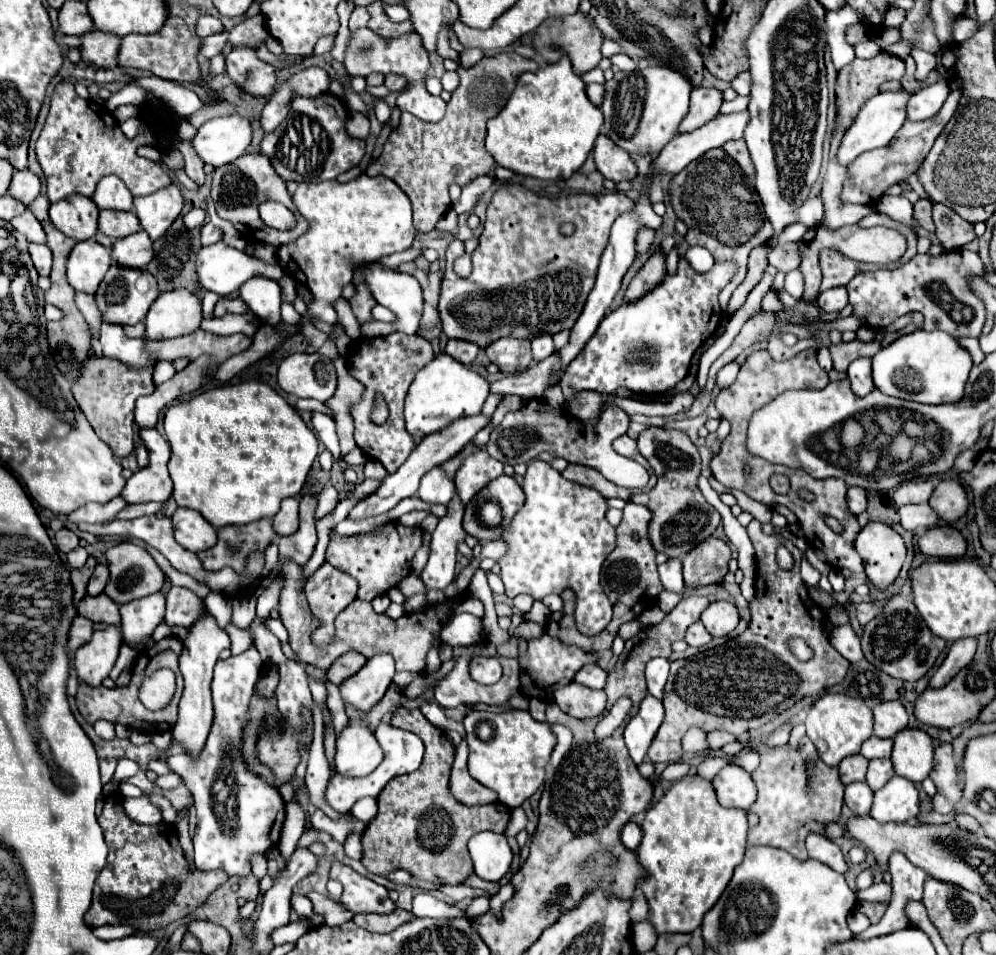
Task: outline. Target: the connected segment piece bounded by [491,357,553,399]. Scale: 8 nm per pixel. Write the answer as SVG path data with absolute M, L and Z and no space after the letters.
M551 357L537 363L535 367L521 371L519 375L507 375L499 381L493 381L491 393L497 393L497 395L513 393L513 395L519 395L519 397L525 397L525 399L541 397L543 389L545 389L545 377L549 377L549 369L553 369Z

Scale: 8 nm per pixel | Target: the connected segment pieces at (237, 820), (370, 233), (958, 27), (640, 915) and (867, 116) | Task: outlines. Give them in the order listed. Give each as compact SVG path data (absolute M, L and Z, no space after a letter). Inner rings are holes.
M247 649L241 655L231 655L227 661L217 661L211 683L215 719L201 757L197 761L189 761L189 755L183 753L164 759L171 771L185 777L185 783L195 799L197 869L223 869L229 877L247 877L251 873L253 855L265 855L273 845L277 845L285 823L283 797L273 785L253 773L243 759L243 731L249 721L249 701L261 669L263 659L257 649ZM217 781L225 781L225 785L215 785ZM273 827L275 837L271 837Z
M367 173L349 183L299 183L293 203L307 219L309 229L297 241L279 247L279 265L285 275L297 279L313 293L313 301L307 305L309 315L303 315L303 325L313 323L313 317L333 325L337 321L333 303L341 297L343 287L351 283L353 267L411 247L415 239L411 203L397 183L383 175L369 177Z
M959 15L957 19L953 19L951 27L953 27L953 37L955 37L955 41L961 43L961 41L969 39L969 37L977 31L979 25L977 25L977 21L973 21L973 19L965 17L965 15Z
M641 891L633 897L629 915L631 915L631 921L633 921L633 923L635 923L635 921L643 921L643 919L647 919L647 915L649 915L649 905L647 905L645 895L643 895Z
M905 89L897 91L897 93L881 93L881 95L875 95L871 97L869 101L865 101L865 105L861 107L857 119L853 121L853 125L847 129L841 145L839 145L839 151L837 151L837 161L841 165L849 165L857 159L857 155L861 155L863 151L869 151L869 149L877 149L877 147L883 147L887 145L895 133L901 129L901 125L905 123L905 105L907 105L907 99L909 99L911 93L907 93Z

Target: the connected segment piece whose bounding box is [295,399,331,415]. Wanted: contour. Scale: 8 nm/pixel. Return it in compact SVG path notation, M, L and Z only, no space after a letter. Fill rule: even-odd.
M297 399L295 407L297 407L299 411L321 411L321 413L325 413L325 415L331 415L331 413L325 409L323 403L313 401L313 399Z

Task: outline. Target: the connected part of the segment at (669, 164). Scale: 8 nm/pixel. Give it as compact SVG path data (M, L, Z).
M741 111L741 113L731 113L731 115L717 115L711 121L707 121L703 127L691 131L691 133L679 133L669 145L665 145L665 149L655 157L653 161L653 173L657 175L659 171L667 171L667 173L679 173L683 167L687 167L691 161L695 161L697 157L701 157L701 153L707 153L709 149L721 147L723 143L731 141L731 139L741 139L743 137L743 129L749 121L749 113Z

